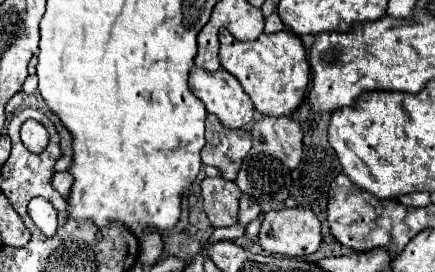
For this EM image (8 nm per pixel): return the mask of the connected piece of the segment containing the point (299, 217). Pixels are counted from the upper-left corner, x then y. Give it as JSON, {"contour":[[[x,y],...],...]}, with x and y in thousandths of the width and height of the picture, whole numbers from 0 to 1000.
{"contour":[[[715,765],[614,779],[595,846],[595,897],[618,934],[710,941],[738,897],[738,816]]]}

